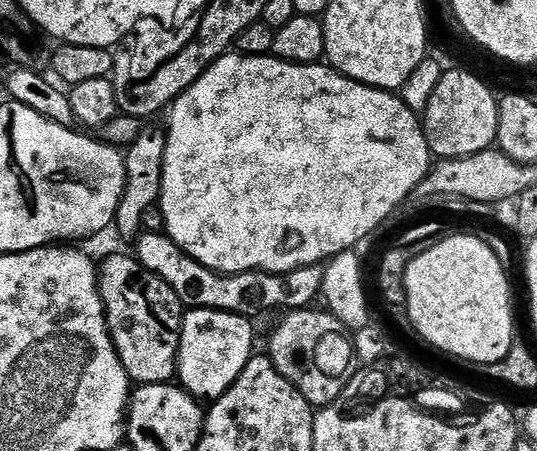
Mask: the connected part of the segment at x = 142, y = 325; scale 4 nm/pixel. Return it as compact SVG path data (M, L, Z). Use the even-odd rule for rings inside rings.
M131 253L129 255L112 254L104 263L101 261L98 266L98 281L100 283L100 299L104 301L104 315L108 321L108 331L129 379L133 383L145 386L159 382L171 383L177 377L176 354L180 351L182 323L186 313L174 288L170 288L170 284L166 284L166 280L154 276L154 272L145 268Z

